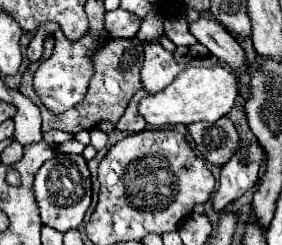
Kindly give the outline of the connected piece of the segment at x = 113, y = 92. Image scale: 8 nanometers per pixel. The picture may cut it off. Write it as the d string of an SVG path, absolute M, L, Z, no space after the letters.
M131 38L131 40L109 40L109 42L105 42L103 48L99 48L99 50L93 52L95 74L89 80L89 88L87 88L85 98L77 106L73 106L71 110L67 110L63 114L53 114L45 106L41 108L39 96L33 92L33 74L35 74L37 68L27 68L25 70L25 74L21 78L19 92L39 106L41 116L43 116L43 132L47 132L47 130L63 130L67 134L77 134L83 128L93 128L101 120L109 120L109 122L115 124L123 116L123 112L125 112L131 96L137 90L141 90L141 80L139 80L141 54L143 54L143 46L141 46L141 42L137 38Z

